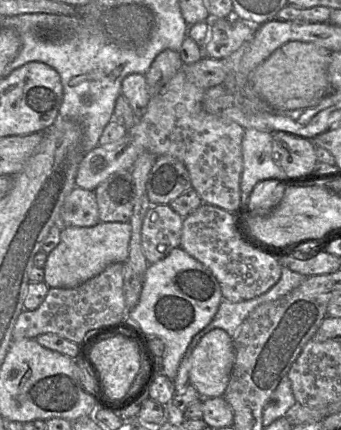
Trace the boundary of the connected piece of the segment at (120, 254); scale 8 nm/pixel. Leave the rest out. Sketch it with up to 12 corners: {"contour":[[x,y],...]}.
{"contour":[[129,222],[64,226],[49,288],[74,288],[129,256]]}

